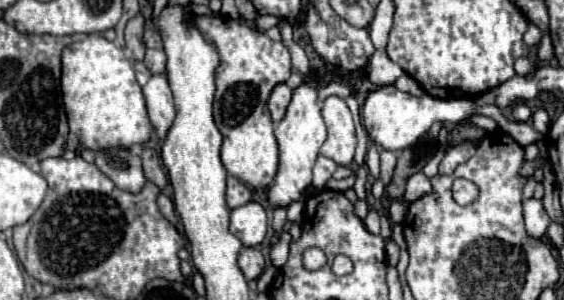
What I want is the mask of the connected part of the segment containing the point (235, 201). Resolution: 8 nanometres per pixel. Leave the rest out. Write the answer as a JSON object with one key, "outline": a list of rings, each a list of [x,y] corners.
{"outline":[[[230,176],[228,178],[228,188],[226,188],[226,202],[228,202],[228,206],[230,208],[238,208],[238,206],[242,206],[242,204],[246,204],[250,200],[252,200],[250,188],[244,182],[240,182],[238,178]]]}

